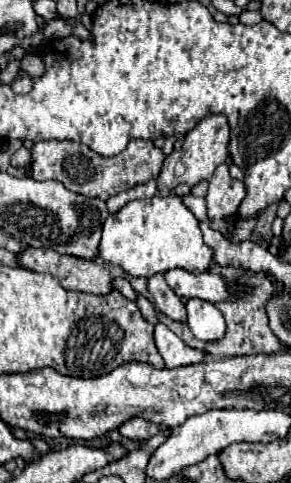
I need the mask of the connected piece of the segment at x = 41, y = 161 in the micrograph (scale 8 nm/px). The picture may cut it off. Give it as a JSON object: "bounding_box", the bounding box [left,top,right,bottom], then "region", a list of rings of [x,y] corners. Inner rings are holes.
{"bounding_box":[31,139,165,201],"region":[[[133,139],[125,151],[121,151],[115,157],[101,157],[95,151],[91,151],[87,145],[75,143],[75,141],[37,141],[31,149],[33,163],[31,163],[31,177],[37,181],[49,181],[55,179],[63,183],[69,191],[87,195],[87,197],[99,197],[107,201],[109,197],[131,189],[139,183],[145,183],[149,179],[155,179],[161,171],[165,155],[161,149],[153,145],[149,139]]]}

